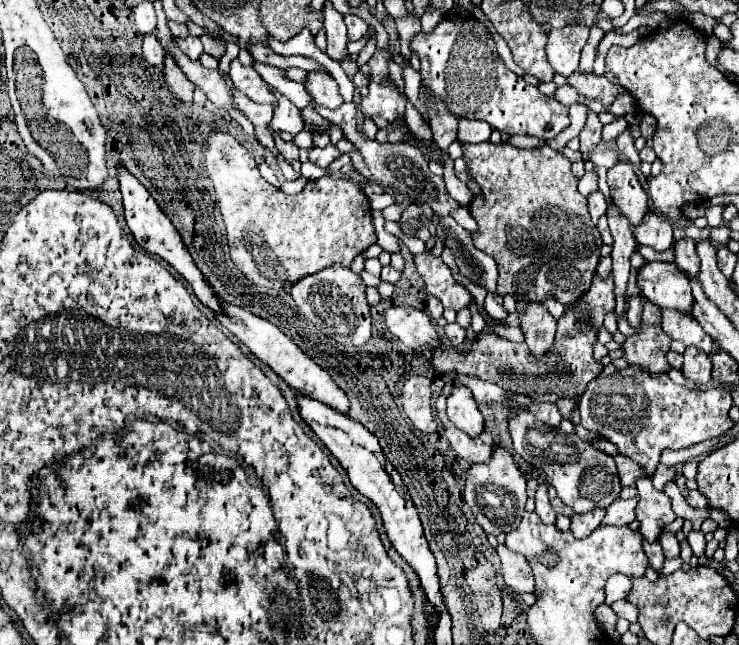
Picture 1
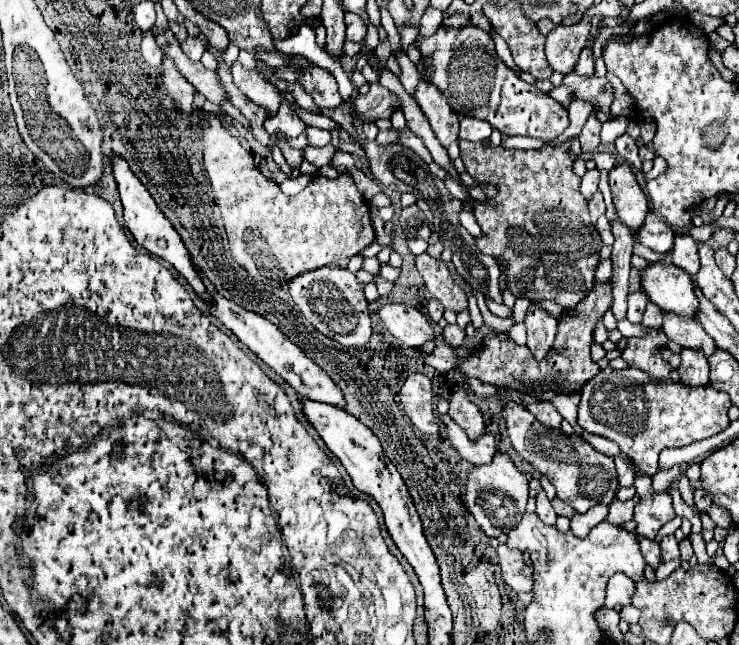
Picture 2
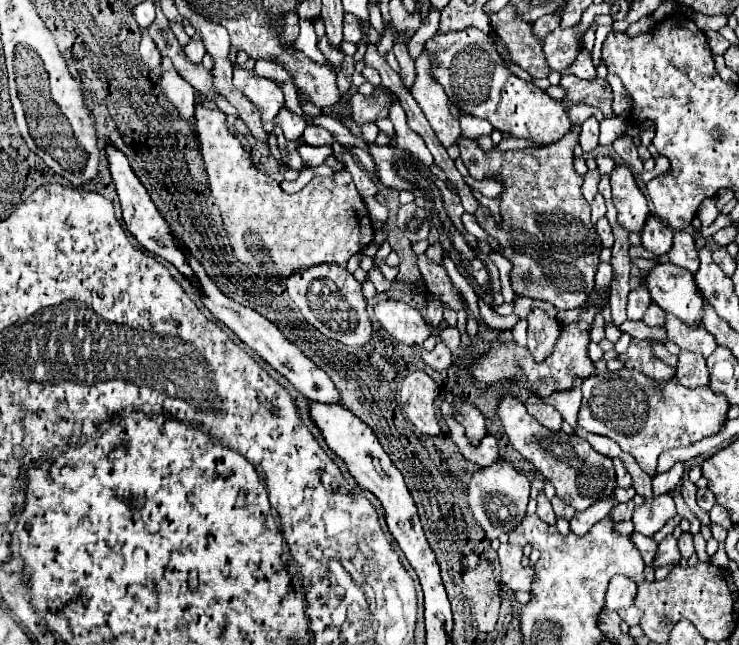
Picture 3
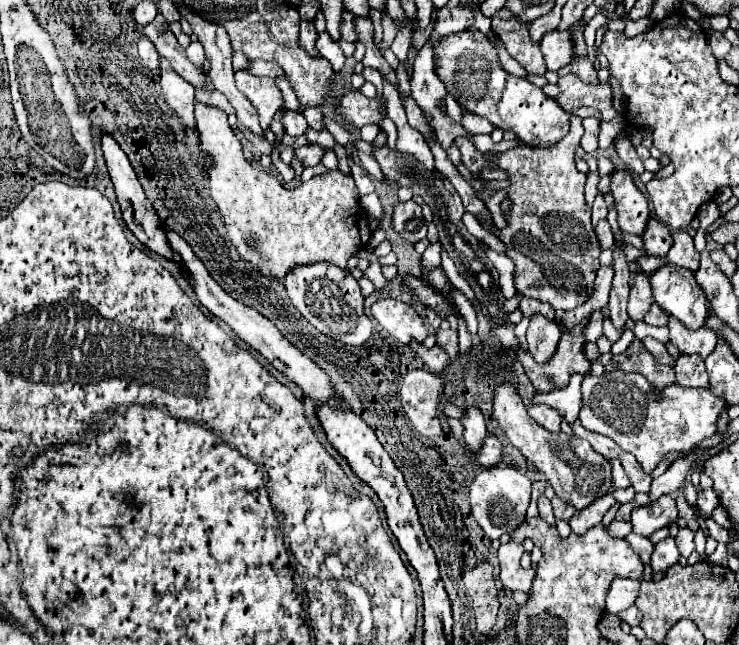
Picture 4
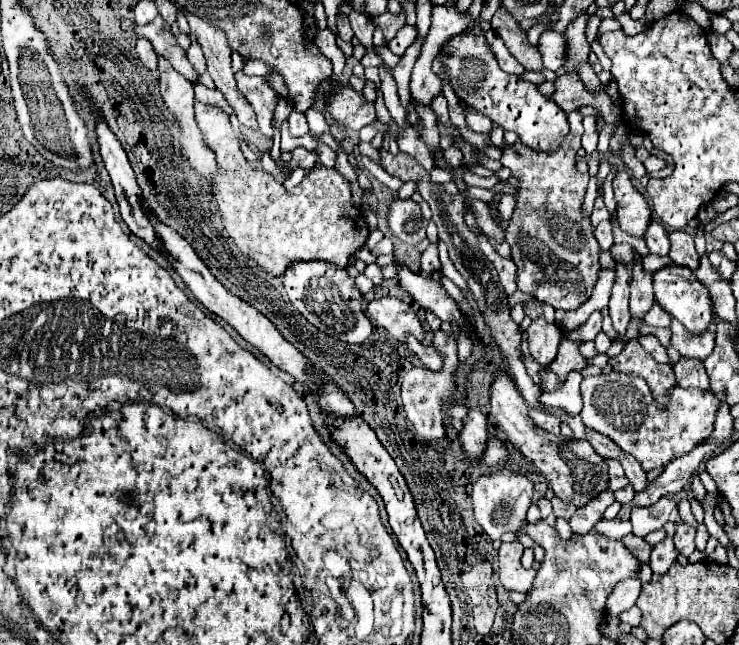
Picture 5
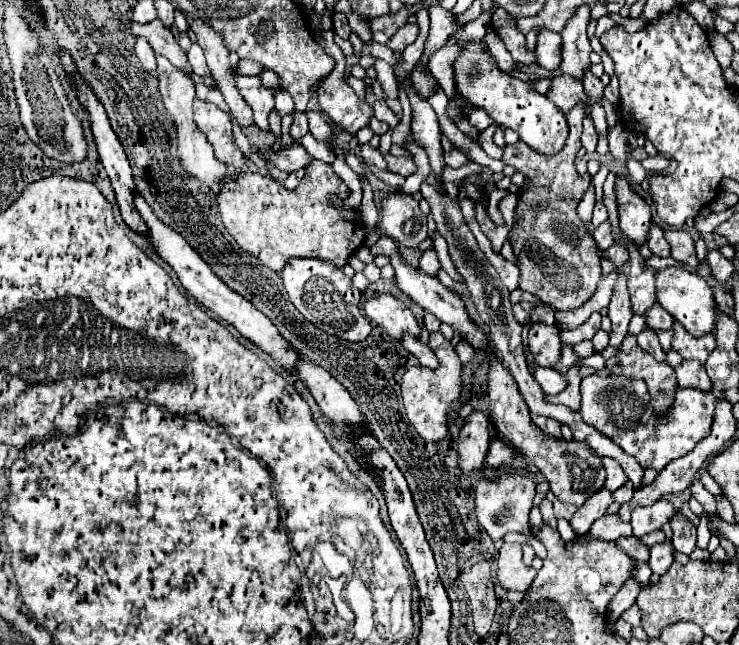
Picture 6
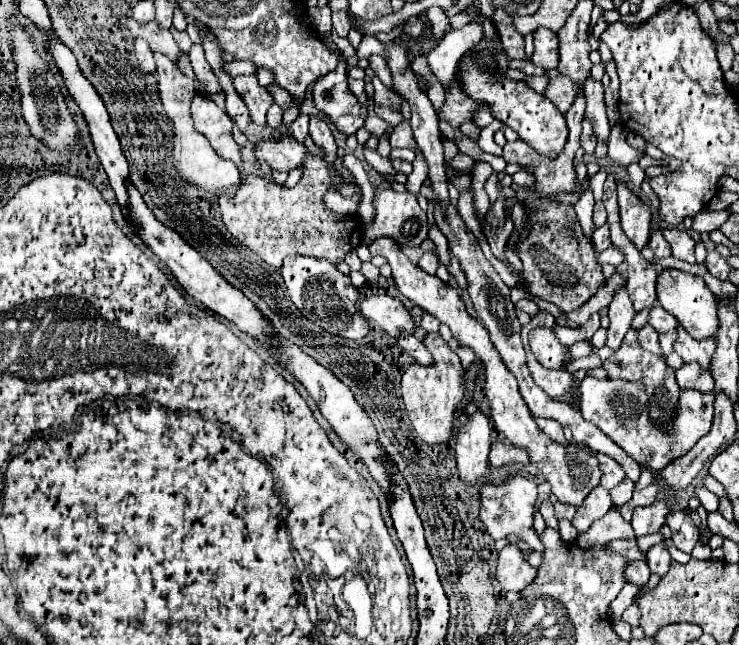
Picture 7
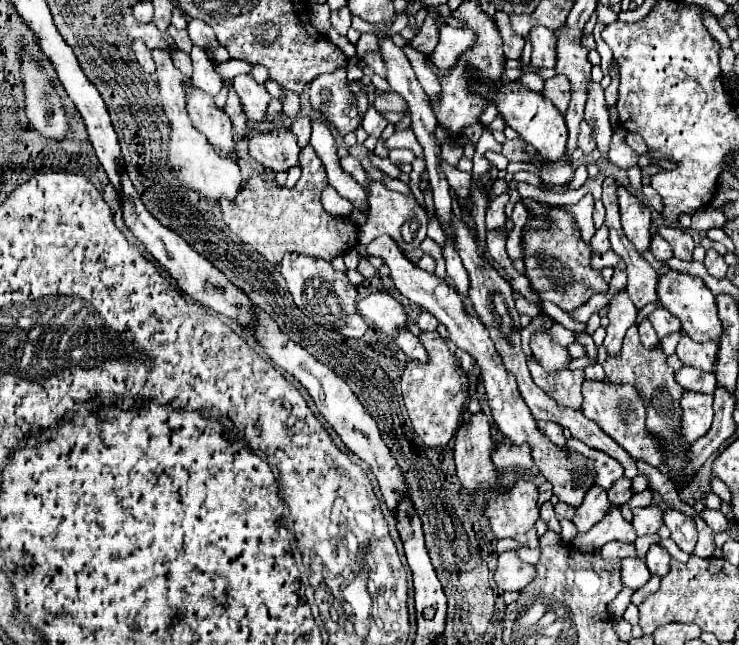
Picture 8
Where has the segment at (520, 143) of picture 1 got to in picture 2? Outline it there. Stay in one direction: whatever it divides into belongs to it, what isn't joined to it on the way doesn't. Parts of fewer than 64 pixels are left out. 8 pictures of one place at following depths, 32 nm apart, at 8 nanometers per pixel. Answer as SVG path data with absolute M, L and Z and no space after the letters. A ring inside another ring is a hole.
M508 136L501 146L508 149L540 149L544 143L541 140L526 136Z

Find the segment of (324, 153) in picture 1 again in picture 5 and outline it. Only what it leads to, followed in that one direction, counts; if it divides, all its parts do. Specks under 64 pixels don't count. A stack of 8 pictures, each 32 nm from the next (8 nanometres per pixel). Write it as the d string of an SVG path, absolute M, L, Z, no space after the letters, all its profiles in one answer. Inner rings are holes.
M294 148L290 154L292 154L292 158L290 158L288 162L280 162L280 164L282 164L286 170L290 170L290 172L296 170L296 168L304 168L304 170L306 170L306 168L314 166L316 160L318 160L316 154L308 152L306 148Z

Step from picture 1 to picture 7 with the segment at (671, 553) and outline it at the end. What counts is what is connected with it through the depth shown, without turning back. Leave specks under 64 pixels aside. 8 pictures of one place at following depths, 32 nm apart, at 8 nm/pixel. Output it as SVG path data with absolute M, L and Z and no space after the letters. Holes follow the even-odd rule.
M656 544L656 546L652 546L652 548L648 550L646 562L648 562L652 574L664 576L664 574L668 572L668 568L670 568L672 558L670 558L670 552L668 552L668 548L666 548L664 544Z

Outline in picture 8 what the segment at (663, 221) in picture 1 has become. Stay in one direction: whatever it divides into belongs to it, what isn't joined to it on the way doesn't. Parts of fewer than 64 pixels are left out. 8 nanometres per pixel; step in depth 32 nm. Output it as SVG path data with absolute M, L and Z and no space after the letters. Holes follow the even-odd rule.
M658 234L652 236L652 246L650 246L650 250L652 250L654 258L660 260L660 262L666 262L666 260L672 258L672 248L670 248L668 242L666 242L664 238L660 238Z

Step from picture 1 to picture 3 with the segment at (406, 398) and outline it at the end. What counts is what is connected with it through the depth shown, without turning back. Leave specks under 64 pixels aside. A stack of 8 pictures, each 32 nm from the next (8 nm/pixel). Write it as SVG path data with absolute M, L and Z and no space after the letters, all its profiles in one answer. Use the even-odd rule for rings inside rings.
M414 371L402 380L398 400L418 434L424 434L430 438L442 434L440 422L436 416L438 394L440 394L440 386L423 371Z

